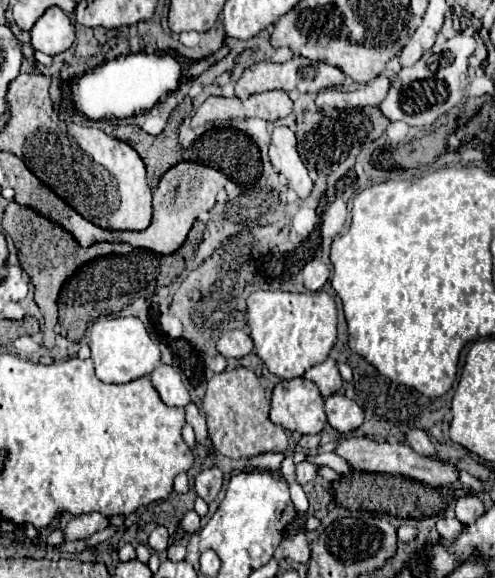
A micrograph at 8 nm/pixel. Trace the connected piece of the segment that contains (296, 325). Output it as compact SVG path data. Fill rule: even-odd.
M256 290L248 296L248 328L254 340L254 352L266 364L266 368L282 380L296 378L314 364L324 362L336 344L336 300L324 290L304 294L292 294L284 290Z

